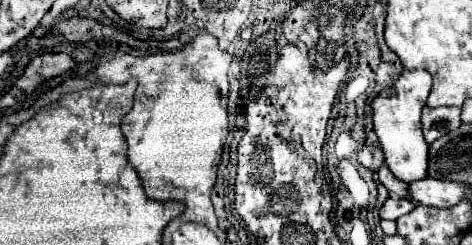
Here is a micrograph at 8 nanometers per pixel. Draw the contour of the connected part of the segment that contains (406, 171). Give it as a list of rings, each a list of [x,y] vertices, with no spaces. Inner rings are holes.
[[[416,69],[416,71],[402,71],[398,81],[390,87],[390,89],[384,89],[374,101],[372,101],[372,115],[374,115],[374,131],[378,135],[378,141],[382,145],[382,151],[384,151],[384,161],[388,165],[388,169],[400,179],[400,181],[406,181],[406,183],[412,183],[412,181],[418,181],[422,177],[426,177],[426,165],[428,165],[428,143],[424,141],[424,135],[422,135],[422,123],[420,123],[420,113],[422,113],[422,107],[426,105],[426,97],[430,93],[430,87],[432,87],[432,77],[424,71],[424,69]]]

